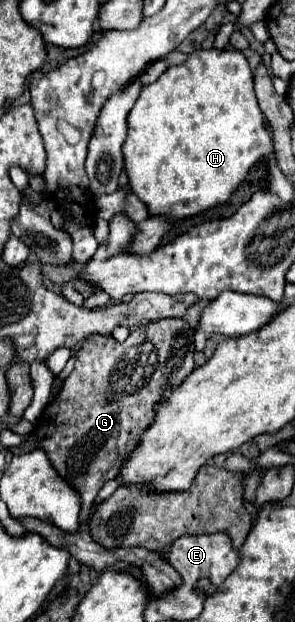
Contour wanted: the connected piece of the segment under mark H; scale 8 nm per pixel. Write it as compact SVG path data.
M197 49L193 51L181 65L171 65L167 67L159 79L147 87L141 89L141 95L137 97L137 103L133 105L133 109L129 111L127 117L127 139L123 145L123 155L125 155L125 171L129 175L129 187L131 191L149 207L151 215L165 215L167 219L185 219L185 217L193 217L209 207L227 203L231 193L237 189L237 185L245 179L247 171L267 153L273 149L271 143L271 135L265 129L265 117L257 105L257 97L253 91L253 73L249 69L249 63L245 59L243 53L239 51L225 51L225 49Z

